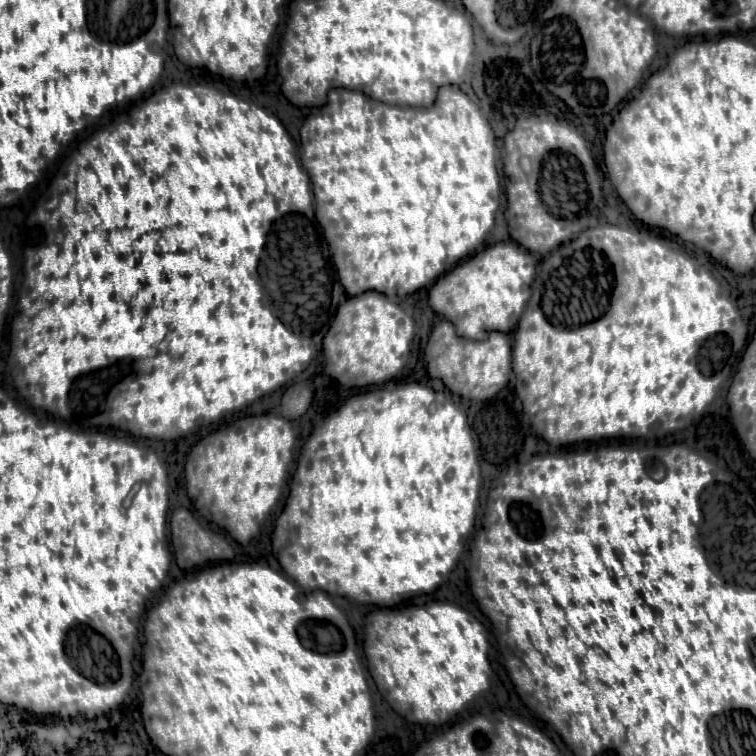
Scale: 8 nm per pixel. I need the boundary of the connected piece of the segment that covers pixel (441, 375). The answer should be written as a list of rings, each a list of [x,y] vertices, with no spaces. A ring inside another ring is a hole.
[[[441,320],[429,336],[427,364],[429,374],[439,378],[451,392],[469,400],[491,400],[507,386],[511,376],[511,338],[501,332],[491,332],[483,342],[459,338],[455,336],[453,324]]]

